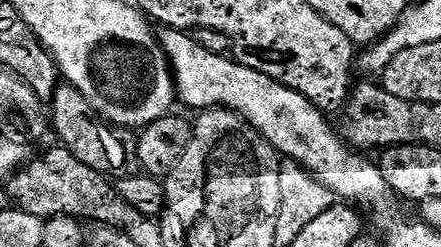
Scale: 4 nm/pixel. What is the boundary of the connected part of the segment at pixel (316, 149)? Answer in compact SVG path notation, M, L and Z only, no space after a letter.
M162 29L159 34L161 50L165 53L165 61L172 73L176 97L185 106L190 106L193 112L204 112L217 107L232 110L234 114L241 115L249 125L254 126L262 136L273 145L278 155L286 159L293 159L298 165L308 170L313 177L317 178L329 190L332 190L338 199L358 207L385 206L389 202L390 188L383 180L380 169L368 162L368 157L362 156L358 151L350 148L343 141L336 129L329 127L330 120L324 113L308 102L299 92L271 80L263 72L255 68L242 66L232 57L224 58L205 46L200 46L193 39L192 33L184 30Z

